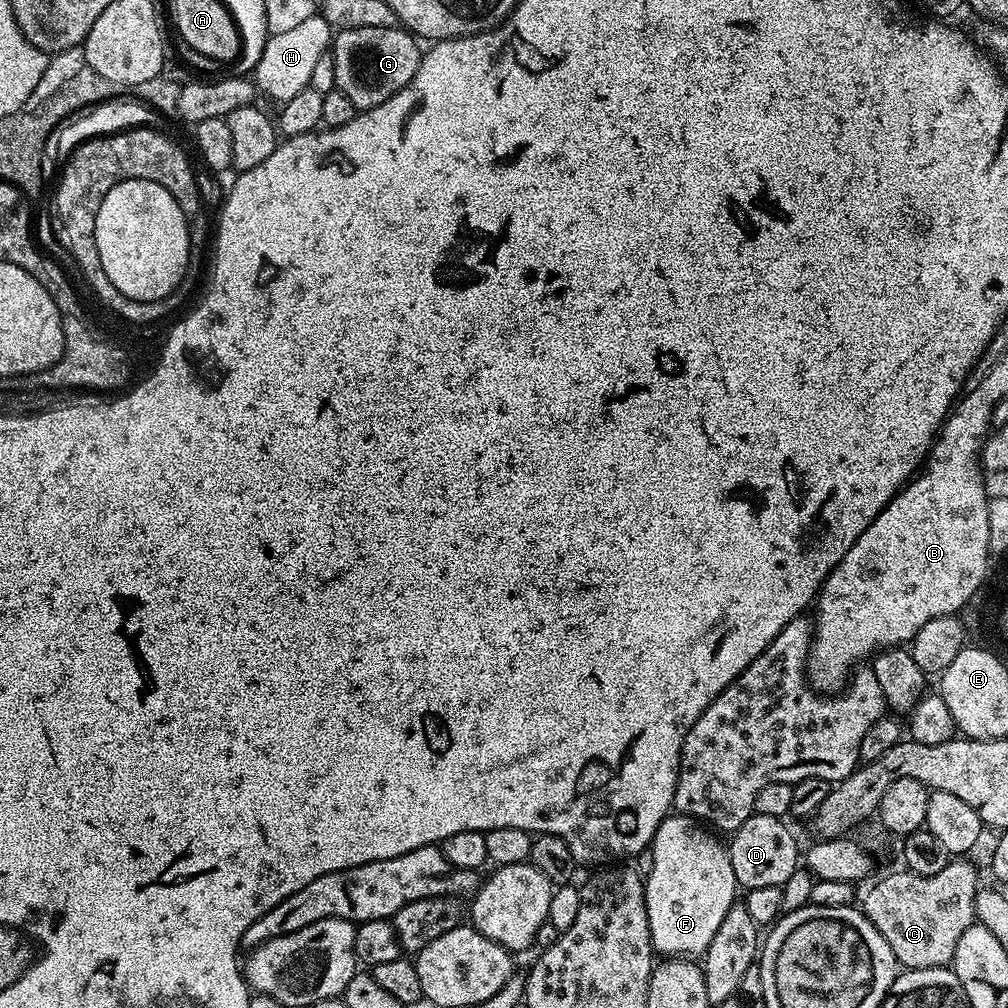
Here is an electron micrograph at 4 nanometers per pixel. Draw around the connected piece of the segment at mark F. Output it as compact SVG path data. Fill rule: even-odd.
M679 814L667 816L654 834L650 845L652 865L644 893L652 951L661 957L703 957L710 942L714 942L718 926L722 926L722 918L726 918L726 910L737 903L738 885L727 847L711 834L703 823Z

